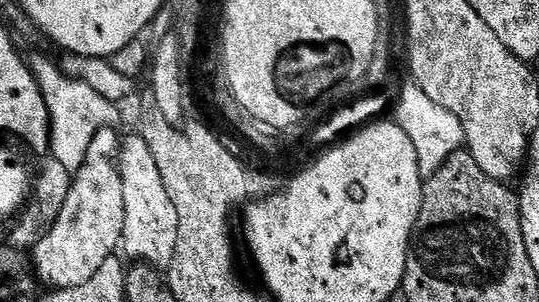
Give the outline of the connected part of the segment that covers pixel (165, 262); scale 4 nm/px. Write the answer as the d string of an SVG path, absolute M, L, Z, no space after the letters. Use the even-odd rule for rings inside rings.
M139 133L127 136L124 134L119 145L117 162L125 208L122 252L133 257L132 260L166 269L170 267L177 247L177 209L174 208L173 201L169 200L159 179L160 170L157 169L145 137Z

